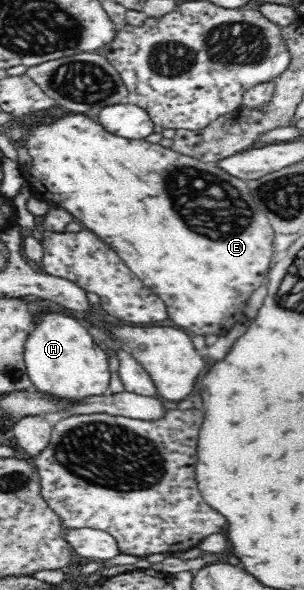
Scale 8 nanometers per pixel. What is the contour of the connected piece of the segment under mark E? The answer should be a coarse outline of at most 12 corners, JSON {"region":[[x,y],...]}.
{"region":[[84,114],[28,183],[168,321],[220,336],[266,281],[248,184]]}

